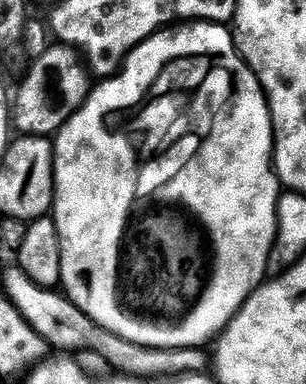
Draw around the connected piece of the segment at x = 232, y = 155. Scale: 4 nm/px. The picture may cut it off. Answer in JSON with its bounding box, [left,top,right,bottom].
[52,21,280,351]

